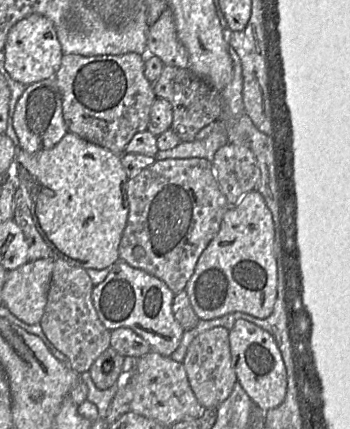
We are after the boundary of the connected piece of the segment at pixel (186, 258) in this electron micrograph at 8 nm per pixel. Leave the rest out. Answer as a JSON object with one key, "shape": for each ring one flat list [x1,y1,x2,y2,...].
{"shape":[[204,158,155,161,129,177,127,198,129,212,119,243,119,260,162,280,174,295,185,290,200,255,218,233,223,216,231,207,220,190,211,162]]}

